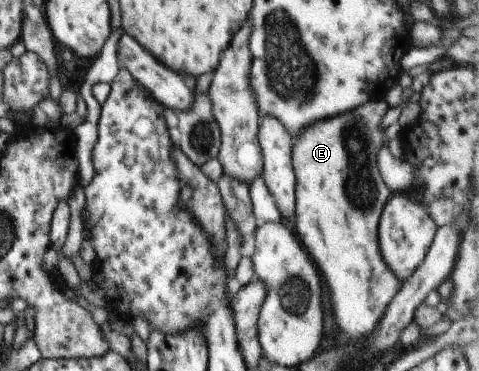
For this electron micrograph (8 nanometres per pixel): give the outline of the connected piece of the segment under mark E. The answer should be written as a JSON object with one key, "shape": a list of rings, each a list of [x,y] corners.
{"shape":[[[386,99],[362,103],[348,113],[316,121],[314,125],[306,127],[292,143],[296,185],[296,233],[314,263],[318,265],[320,273],[324,275],[340,335],[348,343],[354,341],[354,345],[358,347],[364,347],[366,341],[372,339],[374,327],[384,317],[386,307],[402,286],[402,281],[398,281],[398,277],[384,263],[378,245],[378,219],[393,194],[378,170],[376,155],[386,139],[381,123],[389,108]]]}

